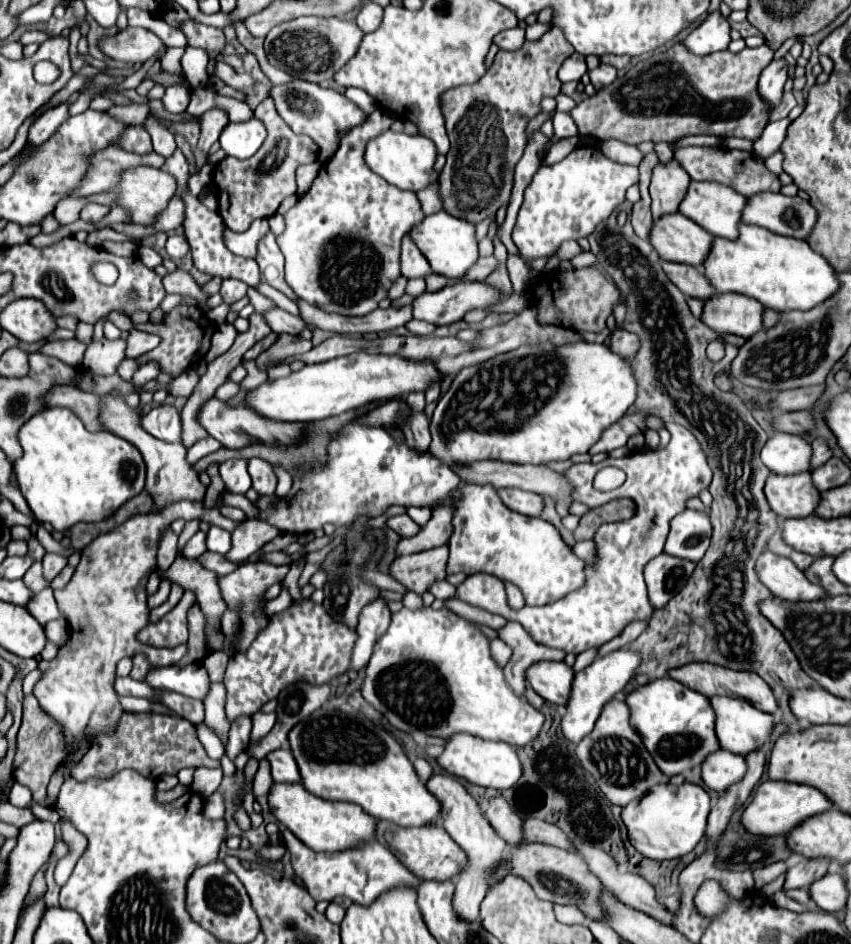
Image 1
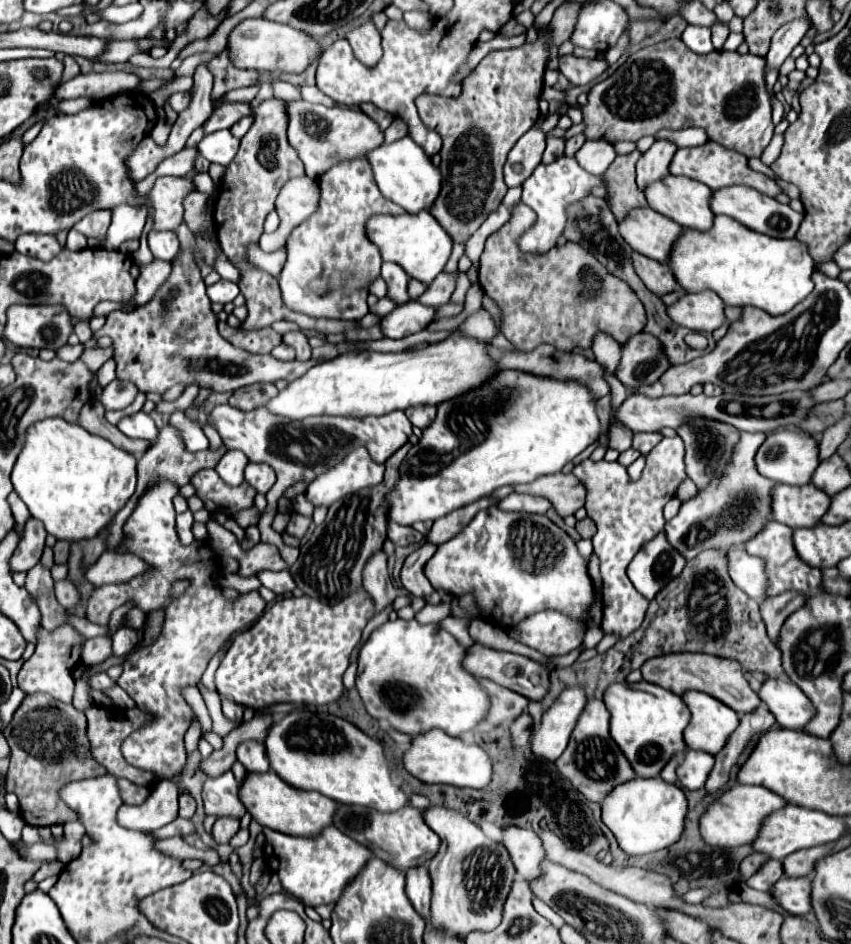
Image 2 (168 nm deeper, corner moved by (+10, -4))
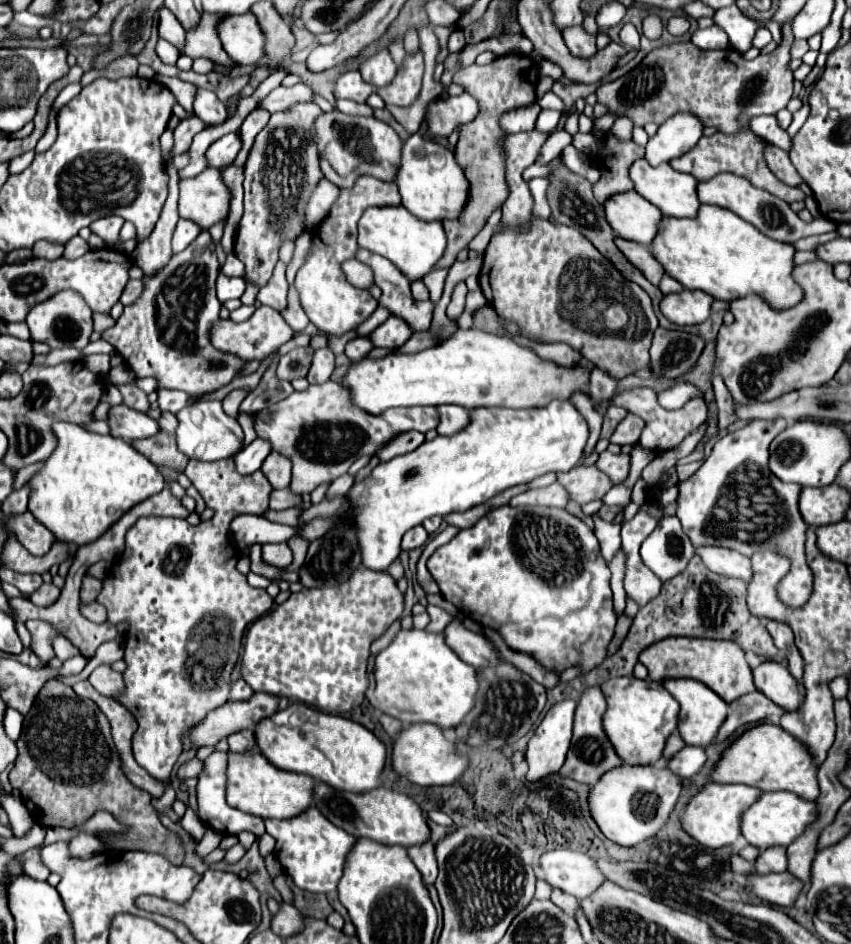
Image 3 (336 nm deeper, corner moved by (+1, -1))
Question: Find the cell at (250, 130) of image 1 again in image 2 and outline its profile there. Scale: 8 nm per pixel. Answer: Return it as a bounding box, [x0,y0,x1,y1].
[198,130,240,166]

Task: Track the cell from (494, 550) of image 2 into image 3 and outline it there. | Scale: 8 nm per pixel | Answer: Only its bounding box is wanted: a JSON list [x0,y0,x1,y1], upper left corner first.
[427,505,617,673]

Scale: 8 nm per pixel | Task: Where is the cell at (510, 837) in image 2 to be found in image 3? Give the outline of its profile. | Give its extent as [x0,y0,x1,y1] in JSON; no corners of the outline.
[541,849,607,901]

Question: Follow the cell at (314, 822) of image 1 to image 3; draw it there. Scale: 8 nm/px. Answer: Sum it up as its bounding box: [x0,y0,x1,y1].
[227,751,313,819]

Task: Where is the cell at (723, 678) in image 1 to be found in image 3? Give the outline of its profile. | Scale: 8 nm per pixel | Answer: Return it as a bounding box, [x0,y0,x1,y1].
[639,637,755,703]

